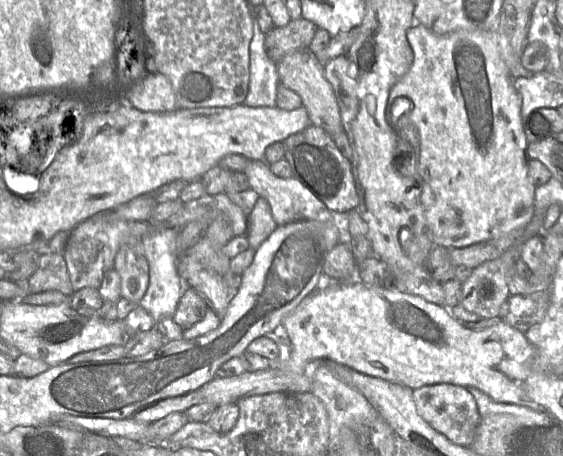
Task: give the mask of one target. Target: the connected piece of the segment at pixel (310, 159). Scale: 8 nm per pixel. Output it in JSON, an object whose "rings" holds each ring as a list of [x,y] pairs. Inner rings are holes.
{"rings":[[[310,124],[303,131],[284,141],[285,158],[289,162],[292,177],[299,180],[319,198],[333,213],[350,212],[358,208],[353,165],[337,147],[332,136],[323,128]]]}

